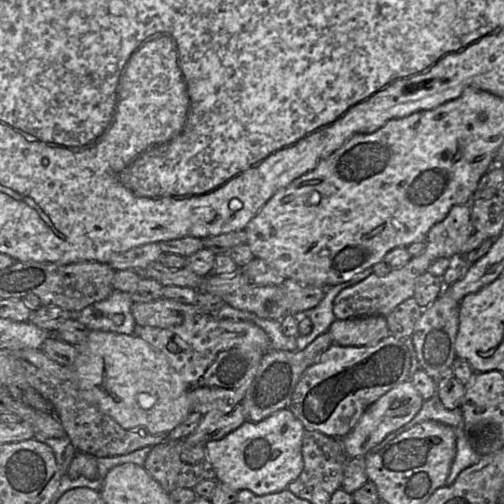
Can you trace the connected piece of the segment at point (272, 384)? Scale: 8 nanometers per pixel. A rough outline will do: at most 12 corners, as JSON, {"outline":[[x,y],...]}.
{"outline":[[330,347],[269,350],[241,402],[259,422],[288,408],[302,374]]}

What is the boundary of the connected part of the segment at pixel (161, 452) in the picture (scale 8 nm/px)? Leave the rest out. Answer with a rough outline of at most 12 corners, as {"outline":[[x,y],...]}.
{"outline":[[165,440],[143,468],[169,494],[216,479],[204,446]]}

